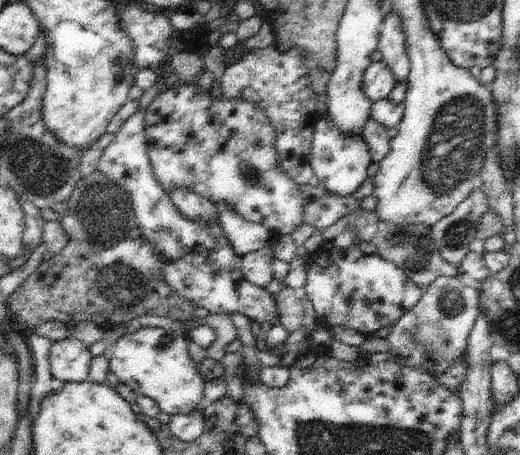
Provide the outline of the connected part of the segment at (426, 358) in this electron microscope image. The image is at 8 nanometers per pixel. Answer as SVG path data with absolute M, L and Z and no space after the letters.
M438 276L404 316L392 326L390 334L386 336L388 354L402 366L410 370L420 370L422 374L442 376L450 370L458 358L466 354L470 332L476 324L480 308L480 290L472 286L464 286L462 278L446 278Z

